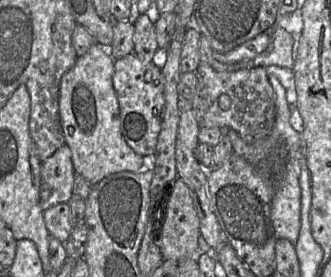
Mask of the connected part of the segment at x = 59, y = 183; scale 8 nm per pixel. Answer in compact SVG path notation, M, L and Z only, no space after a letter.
M64 144L41 162L41 208L46 210L59 203L68 203L73 196L74 178L71 150Z

